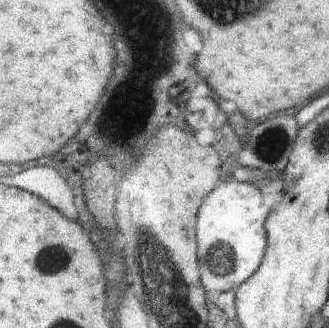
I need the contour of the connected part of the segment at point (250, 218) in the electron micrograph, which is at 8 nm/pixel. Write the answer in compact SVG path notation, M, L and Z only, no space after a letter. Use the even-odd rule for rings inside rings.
M231 177L219 183L219 187L215 187L207 199L203 199L197 213L197 257L201 283L207 292L222 294L235 291L257 271L266 250L265 220L270 214L259 190L253 184Z

